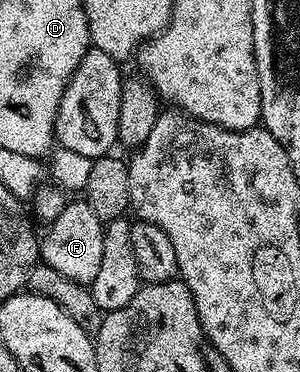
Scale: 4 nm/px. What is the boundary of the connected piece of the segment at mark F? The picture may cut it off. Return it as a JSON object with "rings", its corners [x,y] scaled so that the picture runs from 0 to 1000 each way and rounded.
{"rings":[[[277,532],[233,535],[203,573],[160,605],[163,626],[130,645],[130,699],[170,726],[210,737],[237,758],[303,769],[317,758],[317,737],[330,737],[330,715],[343,704],[343,629],[350,602],[303,565],[297,546]]]}

